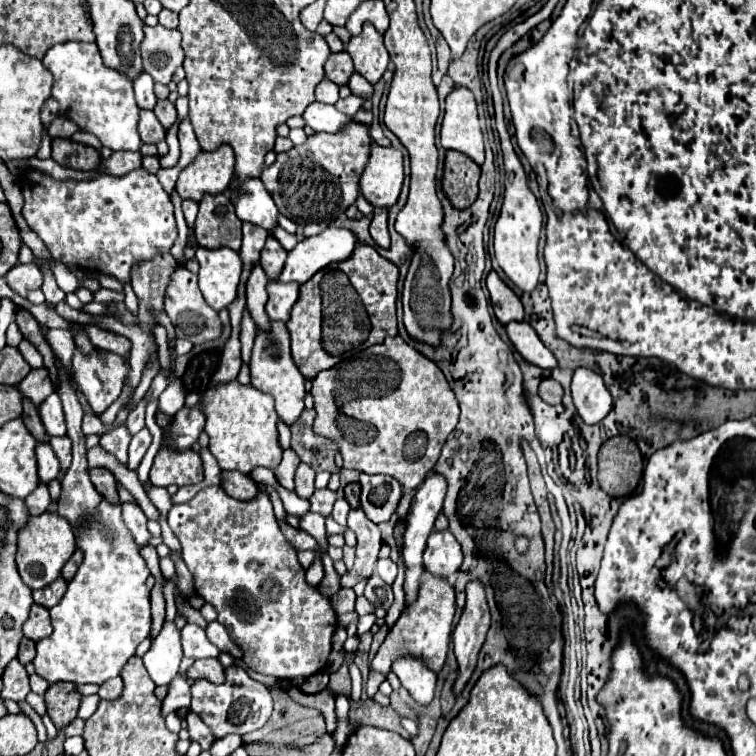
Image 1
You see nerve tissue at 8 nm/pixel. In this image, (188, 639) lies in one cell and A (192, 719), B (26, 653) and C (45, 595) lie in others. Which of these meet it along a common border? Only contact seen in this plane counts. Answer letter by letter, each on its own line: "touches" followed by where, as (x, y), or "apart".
A: apart
B: apart
C: apart

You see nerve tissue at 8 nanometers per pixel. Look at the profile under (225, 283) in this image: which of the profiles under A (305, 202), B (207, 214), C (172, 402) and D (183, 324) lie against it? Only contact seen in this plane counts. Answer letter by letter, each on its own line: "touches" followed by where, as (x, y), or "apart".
A: apart
B: touches (218, 247)
C: apart
D: touches (203, 296)

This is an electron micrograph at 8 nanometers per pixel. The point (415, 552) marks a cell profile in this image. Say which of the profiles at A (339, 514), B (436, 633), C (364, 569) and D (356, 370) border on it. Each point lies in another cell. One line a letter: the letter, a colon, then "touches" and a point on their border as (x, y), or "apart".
A: apart
B: touches (416, 593)
C: apart
D: touches (424, 478)

